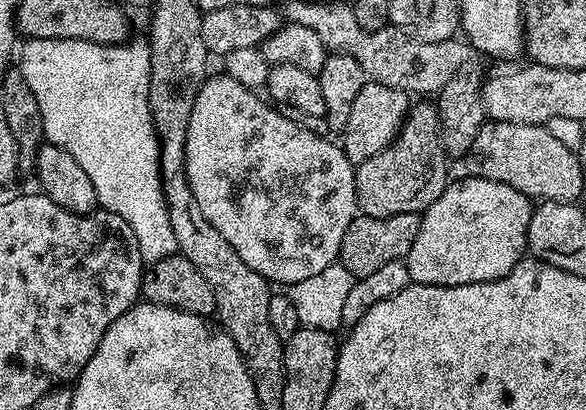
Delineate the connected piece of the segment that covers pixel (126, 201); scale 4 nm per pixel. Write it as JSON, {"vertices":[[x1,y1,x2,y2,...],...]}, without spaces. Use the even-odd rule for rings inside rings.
{"vertices":[[28,39,19,50,18,68,30,91,34,91,34,99,38,99,44,141,74,155,78,167,82,167,90,183,94,183,99,208,130,223,130,231,134,231,134,239,138,239,138,251,145,266,149,266,158,263,158,259,173,256,178,246,174,227,170,227,164,181,160,178,160,139,156,136,156,123,150,115,148,102,152,47,147,40,132,40,118,45,99,45,74,39]]}

